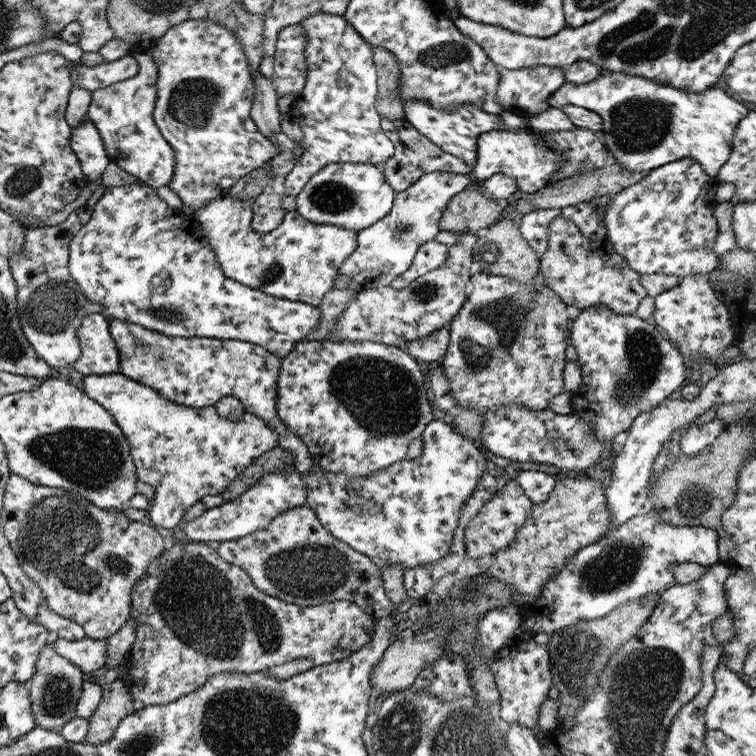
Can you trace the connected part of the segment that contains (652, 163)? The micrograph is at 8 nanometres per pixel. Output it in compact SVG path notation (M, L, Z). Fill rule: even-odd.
M602 72L596 80L580 86L566 82L548 98L548 103L559 109L566 104L574 104L599 114L603 120L602 131L605 135L603 146L623 170L648 174L666 164L691 159L698 162L704 173L712 178L719 174L720 168L729 160L734 131L749 112L742 101L732 98L719 87L714 86L704 92L684 92L668 84L658 84L648 78L630 76L624 72Z

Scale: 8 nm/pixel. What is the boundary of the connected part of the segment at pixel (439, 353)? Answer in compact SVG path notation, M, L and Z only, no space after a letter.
M449 327L440 328L436 332L428 334L426 338L406 342L406 346L402 346L402 350L424 362L436 363L438 358L442 358L446 354L449 336Z

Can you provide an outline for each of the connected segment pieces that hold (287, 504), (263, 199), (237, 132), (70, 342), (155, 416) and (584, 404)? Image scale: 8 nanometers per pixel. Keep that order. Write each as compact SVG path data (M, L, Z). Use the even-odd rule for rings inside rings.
M292 469L268 473L239 498L225 501L219 507L209 508L201 516L188 521L182 537L192 541L205 541L211 545L242 538L268 527L268 523L278 515L292 508L307 506L306 500L308 500L308 485L298 471Z
M271 185L253 200L252 212L249 215L251 228L259 233L267 233L278 228L284 220L285 211L281 206L280 194Z
M186 20L167 29L150 51L158 68L158 92L153 118L175 155L173 180L168 186L182 199L183 205L191 209L189 214L195 219L194 213L202 206L218 196L228 195L238 180L261 168L283 150L266 138L250 117L256 96L254 78L242 44L226 26L212 20Z
M99 183L98 189L92 193L86 205L74 210L64 222L28 229L24 238L24 254L8 258L14 281L18 286L16 299L22 331L36 354L56 369L71 365L81 355L82 348L78 344L76 329L87 314L84 305L89 302L70 275L69 244L86 221L90 220L92 210L102 199L106 187Z
M122 373L90 374L83 376L84 392L101 404L114 418L122 434L127 438L135 464L137 478L155 488L154 498L150 501L147 517L150 524L159 528L175 528L183 518L183 513L206 495L222 494L231 481L248 468L264 452L278 446L278 434L258 416L245 413L240 421L230 422L222 419L215 406L188 408L166 400L150 386L129 379Z
M602 304L592 306L574 319L570 334L582 368L582 384L571 393L572 413L592 426L600 442L612 442L618 434L628 433L642 412L658 408L686 378L678 348L660 328L633 314L616 314Z

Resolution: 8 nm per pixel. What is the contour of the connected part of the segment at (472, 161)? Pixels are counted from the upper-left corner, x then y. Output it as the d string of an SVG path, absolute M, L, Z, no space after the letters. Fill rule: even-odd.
M406 100L403 102L404 114L406 120L414 125L414 128L422 135L428 138L434 145L440 146L442 151L448 152L463 162L466 162L471 168L477 164L477 141L481 136L497 134L500 131L502 118L500 114L488 114L480 110L474 104L462 104L456 110L436 110L432 108L426 100Z

